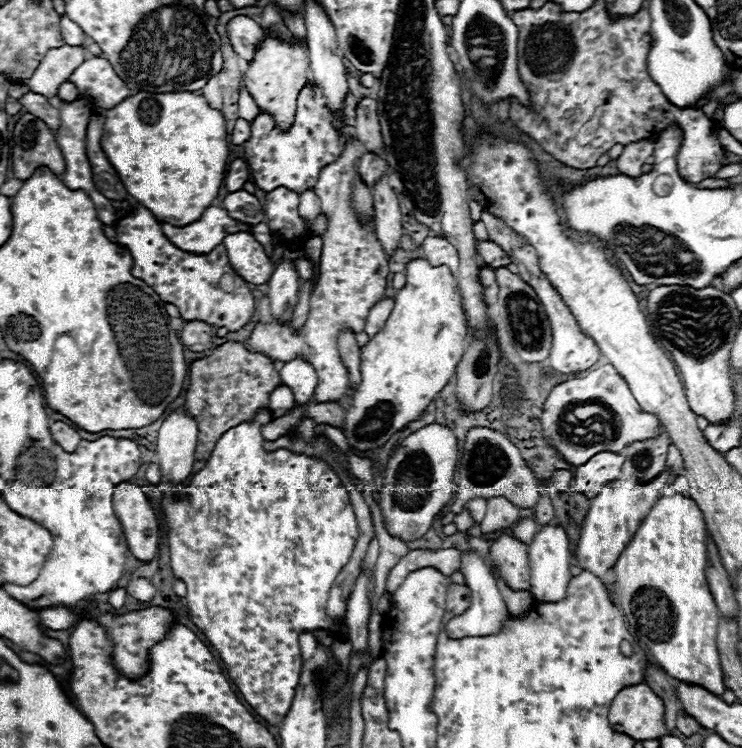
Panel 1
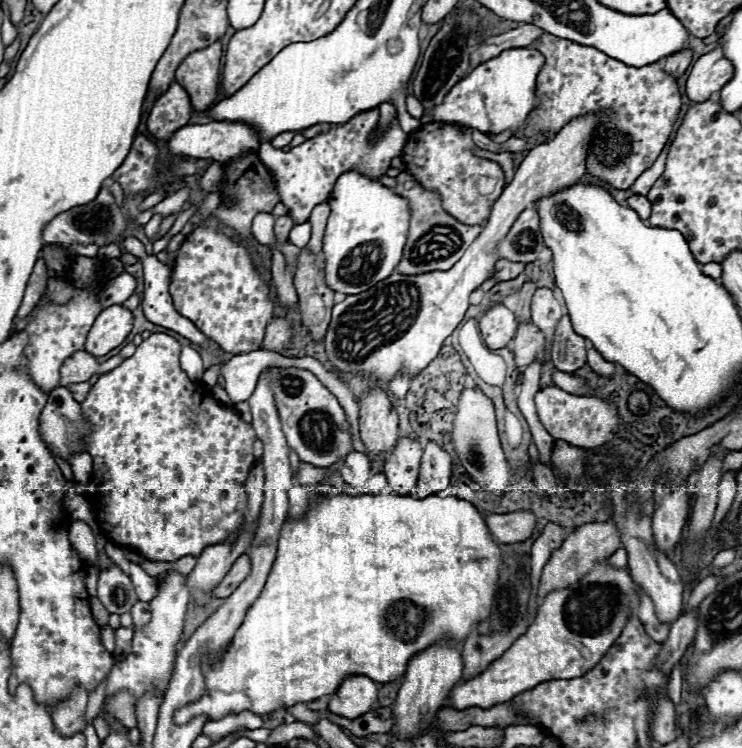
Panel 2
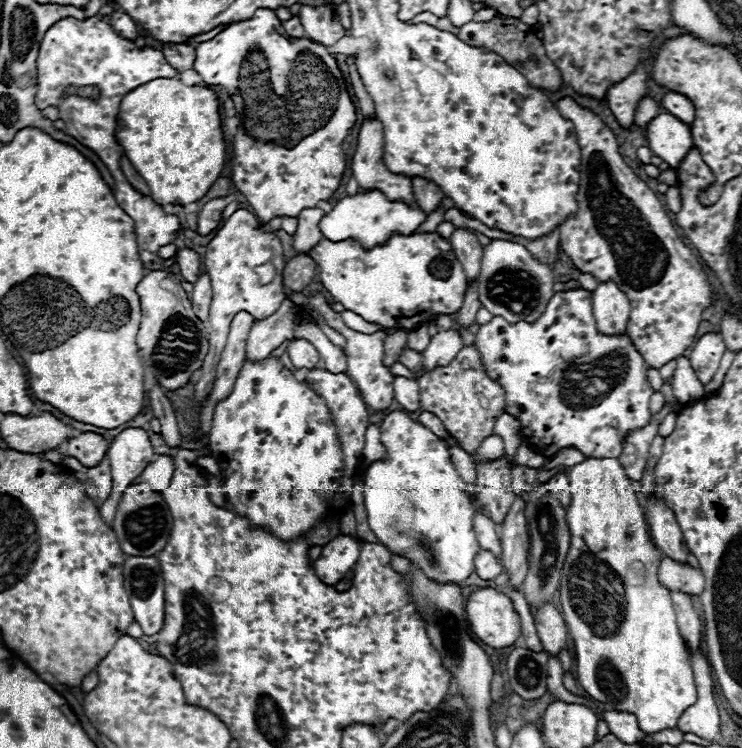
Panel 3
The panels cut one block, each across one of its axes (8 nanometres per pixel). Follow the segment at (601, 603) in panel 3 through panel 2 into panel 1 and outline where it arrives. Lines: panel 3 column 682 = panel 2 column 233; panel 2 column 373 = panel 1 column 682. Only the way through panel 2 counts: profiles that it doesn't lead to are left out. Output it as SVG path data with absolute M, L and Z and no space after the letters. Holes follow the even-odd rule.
M682 494L658 498L656 504L650 508L648 516L642 520L630 544L620 554L618 562L612 566L616 582L610 590L610 596L616 604L620 604L624 618L628 620L628 632L648 648L652 660L658 662L658 666L666 674L676 680L702 686L710 694L720 696L726 688L722 682L722 668L716 648L720 616L704 574L708 564L706 534L708 532L704 524L704 514L692 498L686 498Z

